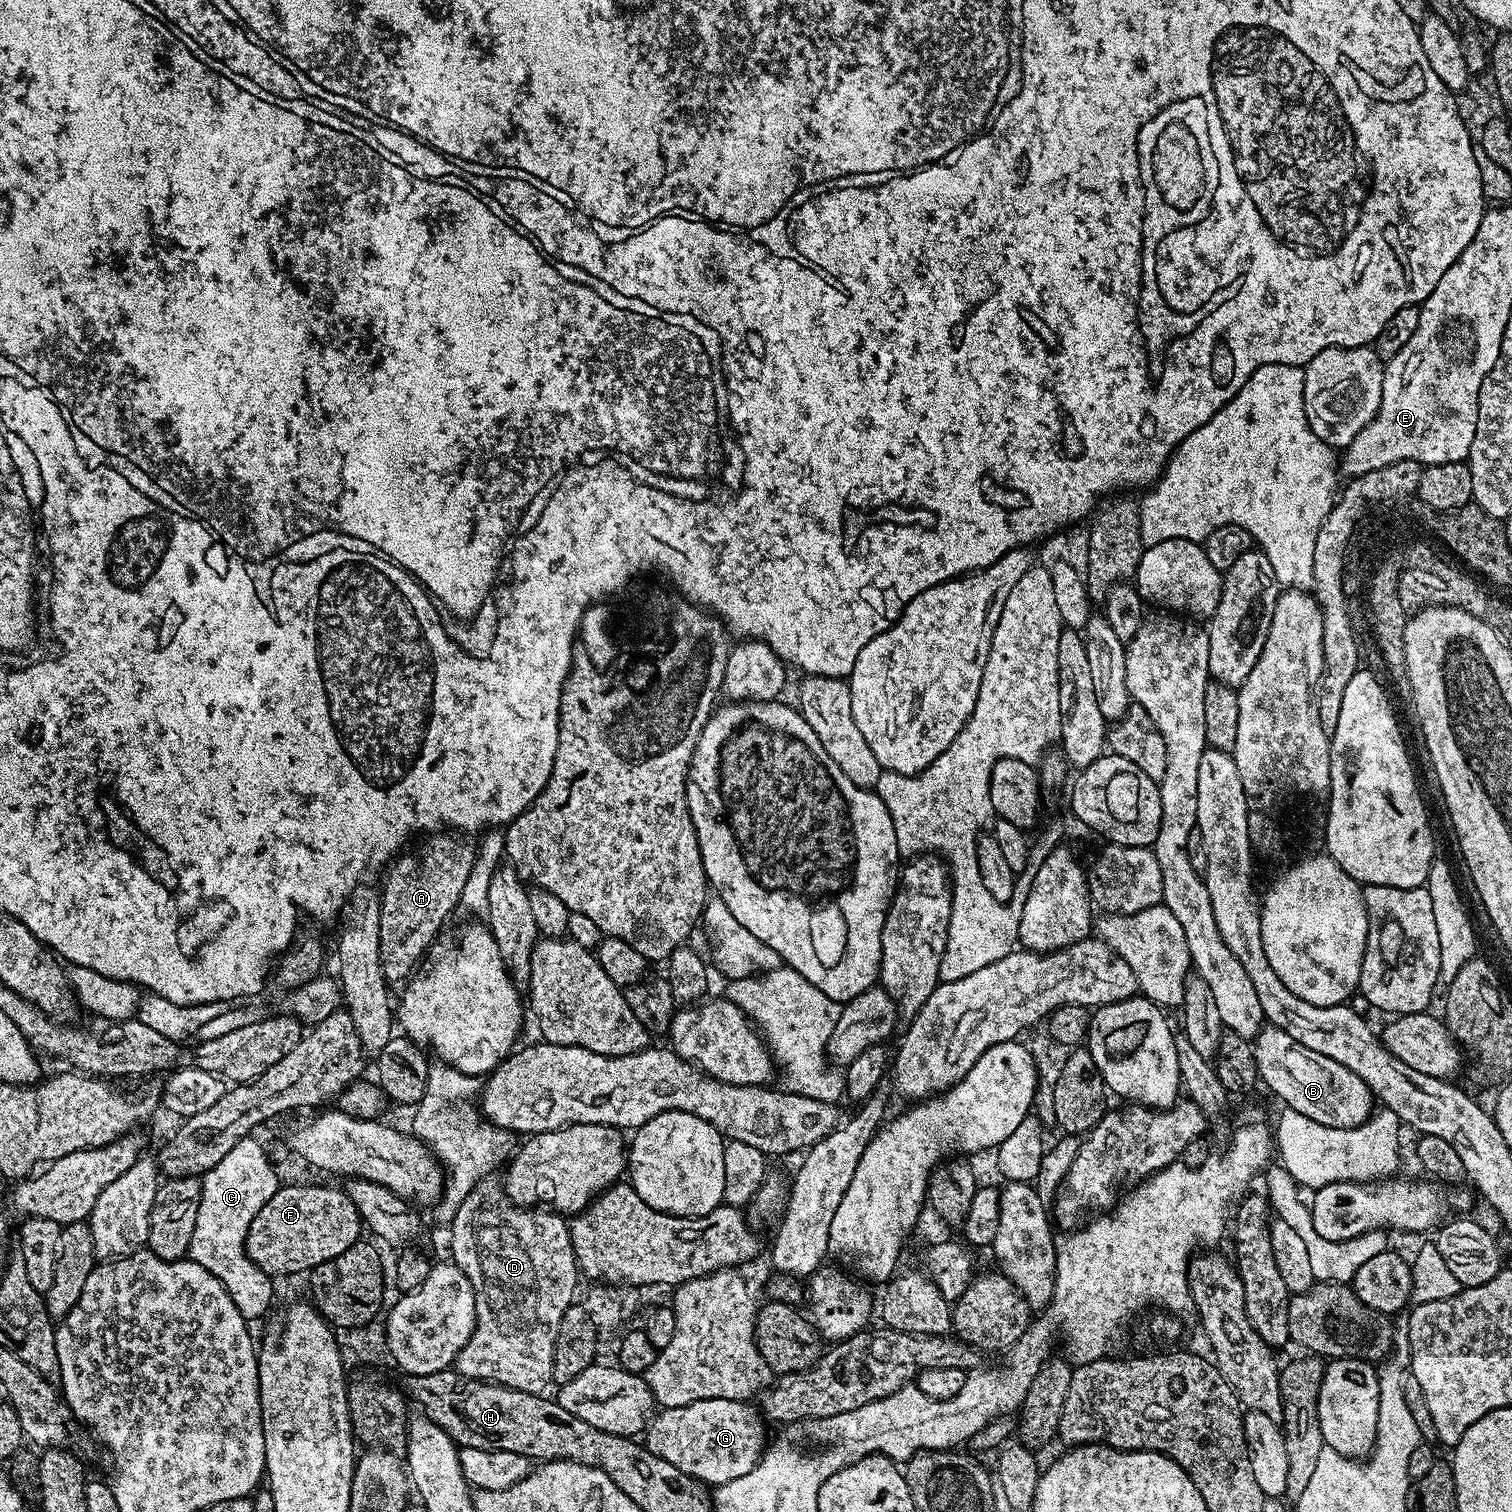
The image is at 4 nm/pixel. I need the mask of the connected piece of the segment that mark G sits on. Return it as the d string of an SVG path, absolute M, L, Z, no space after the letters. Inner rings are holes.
M726 1398L695 1400L686 1406L657 1411L648 1422L646 1447L658 1454L658 1458L666 1458L670 1466L678 1466L682 1474L693 1476L705 1486L719 1486L734 1482L734 1478L742 1478L742 1474L750 1474L750 1470L754 1470L766 1447L764 1424L765 1417L751 1403Z

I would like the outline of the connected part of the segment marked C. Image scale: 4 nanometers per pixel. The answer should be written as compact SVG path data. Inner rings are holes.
M256 1138L239 1140L218 1166L204 1173L198 1222L194 1222L194 1238L188 1247L188 1256L222 1282L234 1306L238 1306L249 1322L255 1322L271 1306L274 1280L246 1254L244 1243L250 1222L254 1222L254 1214L270 1202L278 1187L276 1172L263 1146L252 1139Z

